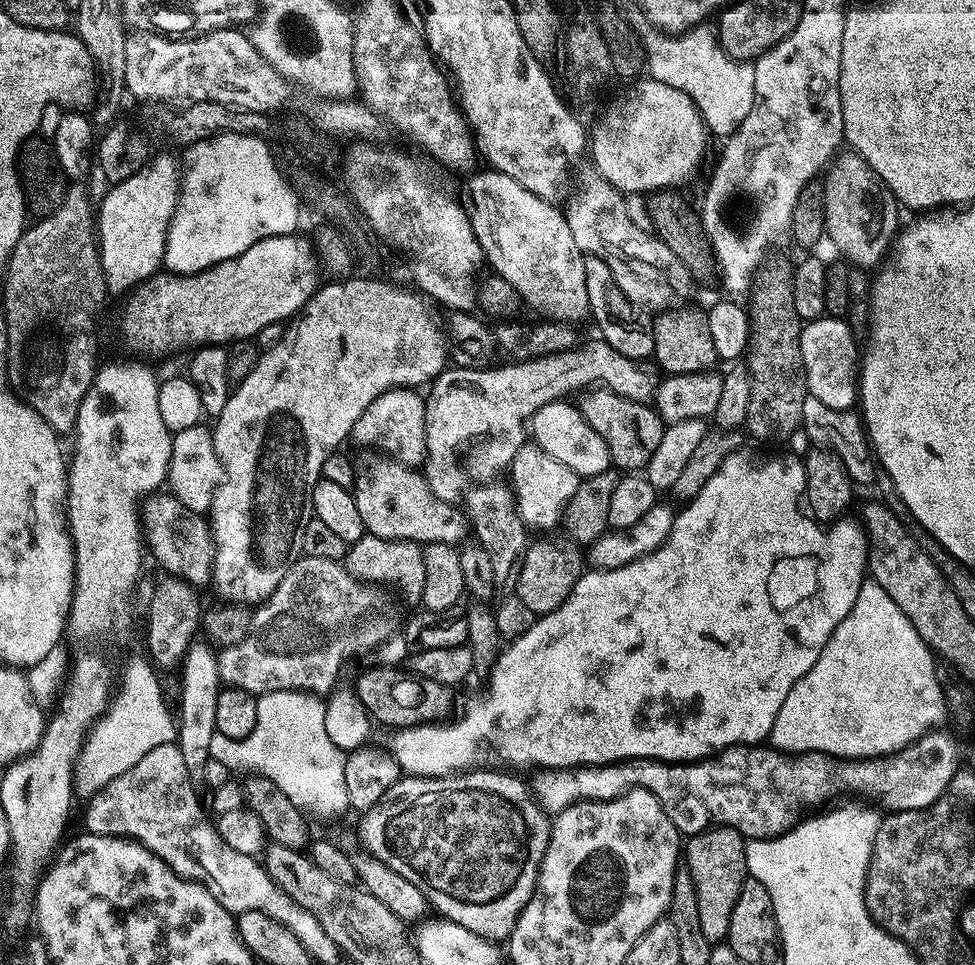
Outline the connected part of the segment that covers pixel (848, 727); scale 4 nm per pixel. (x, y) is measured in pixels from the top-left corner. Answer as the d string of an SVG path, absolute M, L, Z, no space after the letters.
M865 579L857 590L850 612L838 622L822 654L818 654L818 662L814 662L814 666L794 682L790 694L786 694L786 702L782 702L774 718L771 747L787 754L825 752L827 756L848 762L899 752L917 736L939 725L939 720L946 716L941 680L935 677L938 664L932 659L932 649L924 643L910 618L902 614L898 602L894 602L876 580Z

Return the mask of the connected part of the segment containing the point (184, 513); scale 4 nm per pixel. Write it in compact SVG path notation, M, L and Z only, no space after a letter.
M170 492L162 493L149 497L141 507L141 527L147 549L149 546L167 575L199 588L207 581L209 583L213 577L215 544L212 540L211 525L201 513L190 510Z

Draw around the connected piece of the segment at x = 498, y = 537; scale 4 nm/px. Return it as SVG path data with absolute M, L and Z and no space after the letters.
M501 482L478 484L466 494L466 520L476 531L474 540L484 548L488 555L489 568L492 571L491 583L504 588L513 583L514 573L524 555L526 547L526 529L515 514L515 505L507 485Z

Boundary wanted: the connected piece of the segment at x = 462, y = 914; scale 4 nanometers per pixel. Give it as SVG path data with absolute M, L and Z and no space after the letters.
M505 770L502 772L491 771L488 774L472 774L472 776L458 776L458 780L443 780L438 782L435 779L428 778L423 781L422 787L431 793L431 791L439 790L445 786L458 786L458 788L469 788L470 790L492 791L498 792L501 796L506 796L513 803L520 804L524 809L524 815L530 822L530 848L532 855L530 855L527 865L519 878L519 883L513 887L509 895L503 899L495 901L495 903L465 903L456 904L452 906L454 910L446 912L442 918L454 922L458 926L465 927L466 930L472 934L478 934L479 937L486 938L488 941L498 944L507 941L508 937L512 935L513 926L517 922L520 912L528 905L530 898L536 890L537 875L540 873L540 864L542 858L545 856L546 846L549 845L550 834L552 833L551 815L545 811L544 807L534 795L529 783L526 780L518 778L517 773Z

